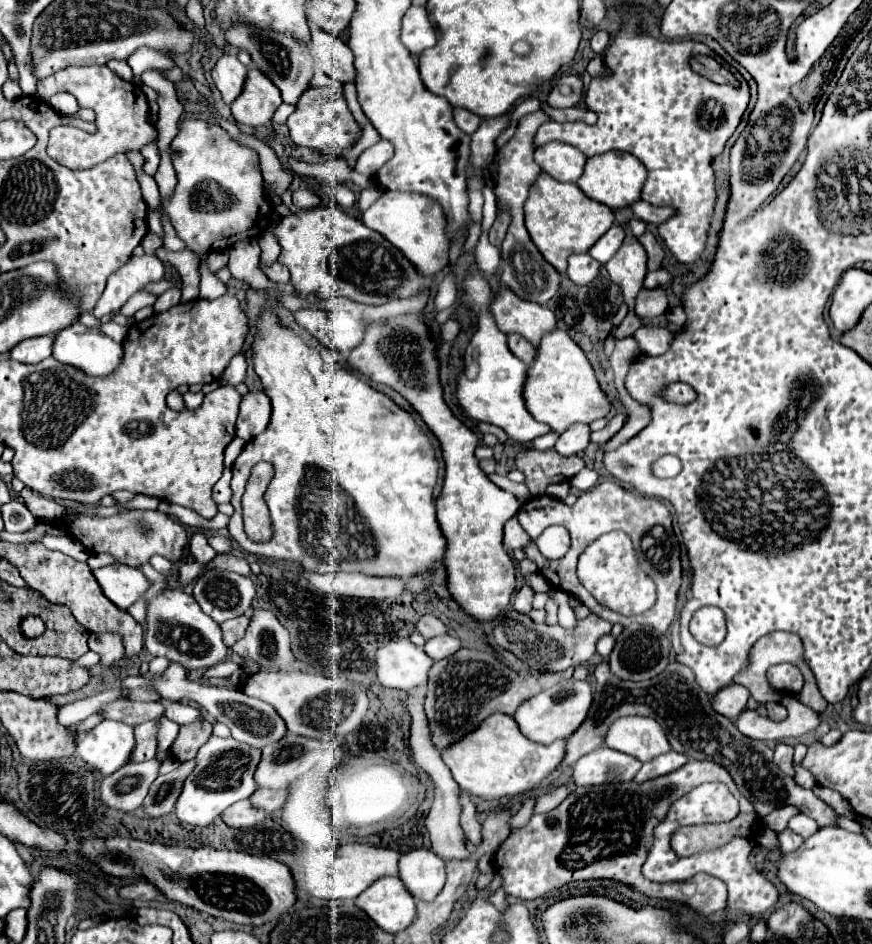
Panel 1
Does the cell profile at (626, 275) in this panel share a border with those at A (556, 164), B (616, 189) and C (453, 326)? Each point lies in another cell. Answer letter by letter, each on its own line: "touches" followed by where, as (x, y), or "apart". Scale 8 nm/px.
A: apart
B: apart
C: apart

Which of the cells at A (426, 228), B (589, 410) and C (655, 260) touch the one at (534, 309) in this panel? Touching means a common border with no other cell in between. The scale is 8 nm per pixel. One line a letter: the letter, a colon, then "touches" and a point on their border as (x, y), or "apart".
A: apart
B: touches (544, 336)
C: apart

